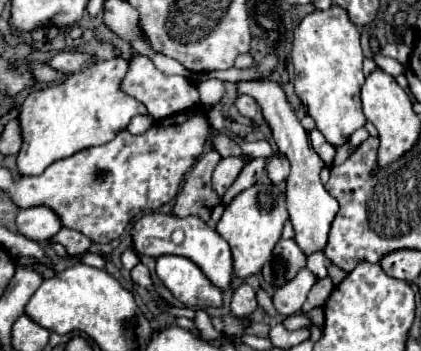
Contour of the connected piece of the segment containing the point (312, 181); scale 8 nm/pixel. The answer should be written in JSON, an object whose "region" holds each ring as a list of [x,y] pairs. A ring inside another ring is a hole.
{"region":[[[257,78],[257,80],[243,80],[237,86],[239,94],[249,94],[257,100],[257,104],[263,110],[263,118],[269,124],[269,130],[273,134],[273,140],[277,148],[285,154],[285,158],[291,162],[291,174],[287,178],[287,210],[289,218],[295,228],[295,240],[301,246],[305,254],[311,254],[315,250],[323,250],[327,244],[329,226],[333,222],[333,216],[339,212],[339,202],[325,190],[319,174],[327,166],[317,152],[313,152],[307,132],[301,126],[299,118],[295,116],[283,88],[279,82],[271,78]]]}

